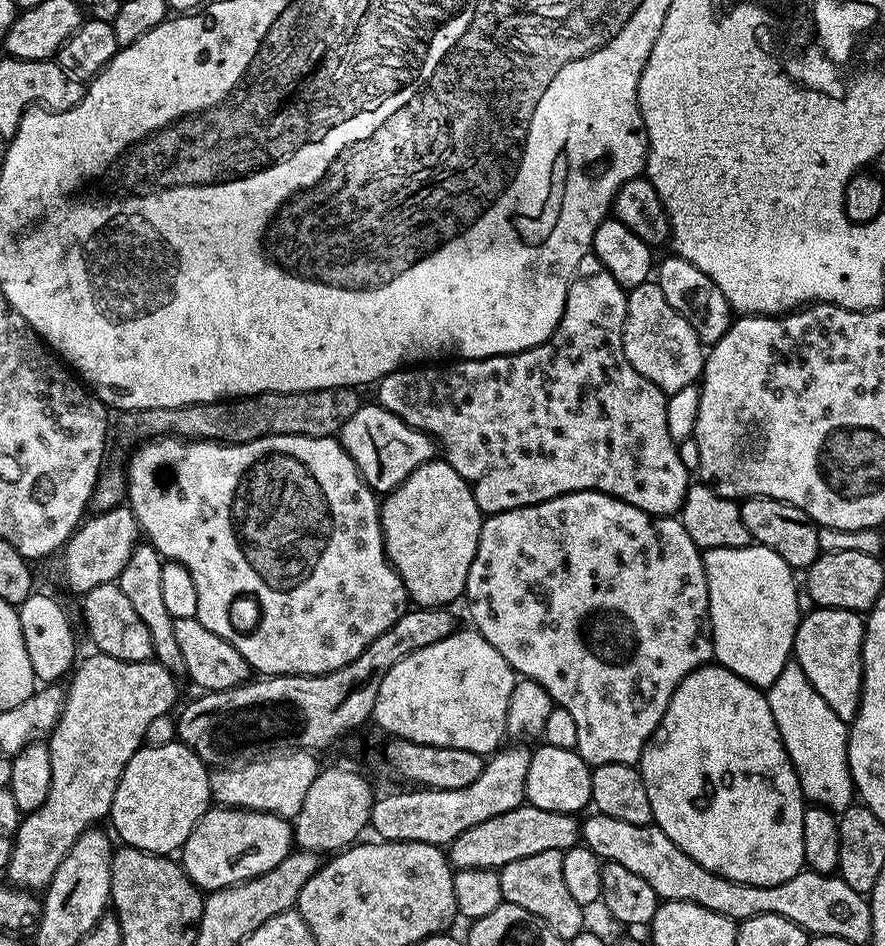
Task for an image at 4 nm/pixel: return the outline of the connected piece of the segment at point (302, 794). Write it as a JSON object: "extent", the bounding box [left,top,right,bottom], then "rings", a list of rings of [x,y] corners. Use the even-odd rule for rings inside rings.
{"extent":[208,750,321,818],"rings":[[[288,750],[285,756],[272,756],[269,760],[253,758],[239,766],[213,771],[208,777],[212,800],[226,808],[246,808],[249,812],[269,812],[275,816],[295,818],[309,793],[310,784],[321,772],[321,765],[311,751]]]}

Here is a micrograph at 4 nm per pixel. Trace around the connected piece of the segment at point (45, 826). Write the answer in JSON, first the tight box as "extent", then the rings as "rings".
{"extent":[6,652,177,890],"rings":[[[105,652],[91,655],[85,660],[83,657],[75,665],[66,684],[60,720],[46,740],[50,750],[52,771],[50,794],[46,794],[46,802],[39,810],[29,812],[21,819],[20,827],[14,833],[6,875],[9,876],[7,879],[21,890],[47,888],[50,878],[54,878],[54,870],[58,870],[62,858],[66,858],[70,846],[78,842],[78,838],[87,828],[99,825],[100,819],[103,816],[105,819],[111,813],[114,794],[126,770],[126,762],[130,762],[130,758],[134,758],[134,754],[144,744],[144,735],[146,729],[150,727],[150,722],[154,722],[154,718],[169,715],[173,711],[171,708],[177,707],[177,677],[173,676],[170,670],[166,670],[166,666],[159,664],[155,658],[142,662],[126,662],[118,658],[110,658]]]}

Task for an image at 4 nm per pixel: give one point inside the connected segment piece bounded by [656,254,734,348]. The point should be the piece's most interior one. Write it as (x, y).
(692, 293)

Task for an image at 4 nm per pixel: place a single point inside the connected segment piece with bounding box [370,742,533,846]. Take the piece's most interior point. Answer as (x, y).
(429, 815)

